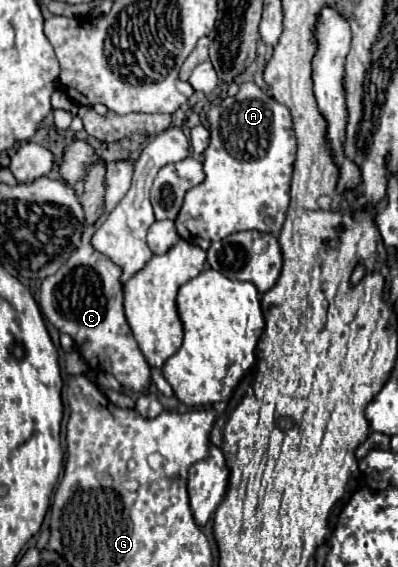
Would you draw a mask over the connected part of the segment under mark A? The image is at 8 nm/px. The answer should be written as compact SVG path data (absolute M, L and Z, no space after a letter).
M254 83L240 85L236 97L210 107L210 145L204 151L204 183L192 187L176 217L178 235L202 249L232 233L258 229L280 233L288 209L288 191L296 155L290 111Z

